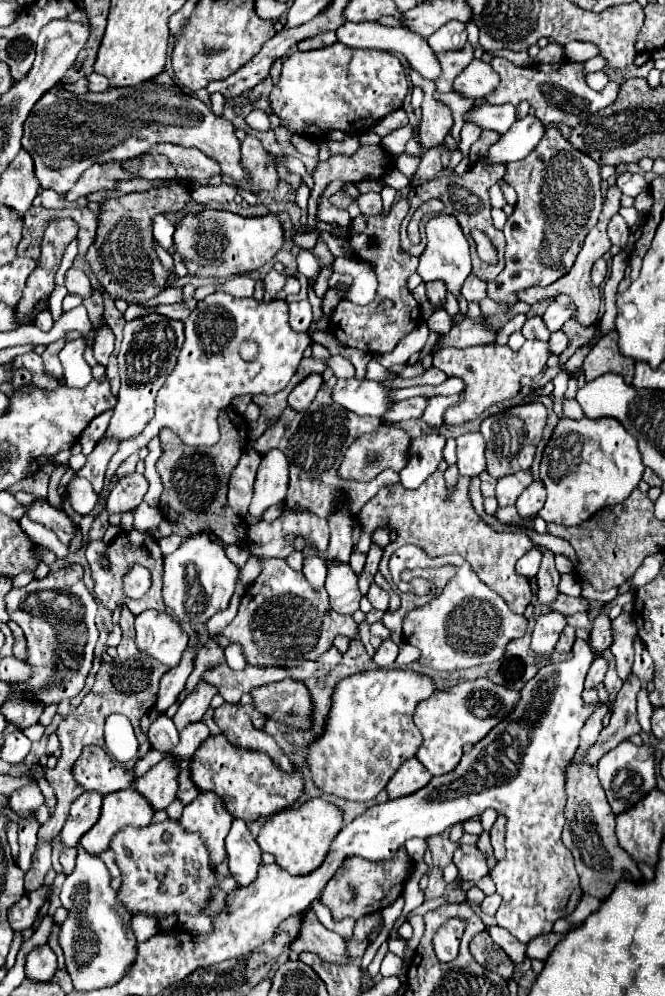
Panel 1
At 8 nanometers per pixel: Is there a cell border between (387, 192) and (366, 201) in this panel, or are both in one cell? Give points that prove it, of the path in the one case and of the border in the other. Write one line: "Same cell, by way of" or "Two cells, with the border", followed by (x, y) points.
Two cells, with the border (380, 194), (383, 201), (382, 213)

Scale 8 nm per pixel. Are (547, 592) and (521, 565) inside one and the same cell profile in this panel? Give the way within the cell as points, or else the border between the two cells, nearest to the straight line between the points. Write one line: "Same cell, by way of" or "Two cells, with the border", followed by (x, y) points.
Two cells, with the border (535, 578), (541, 564), (541, 552), (538, 550), (538, 547)

